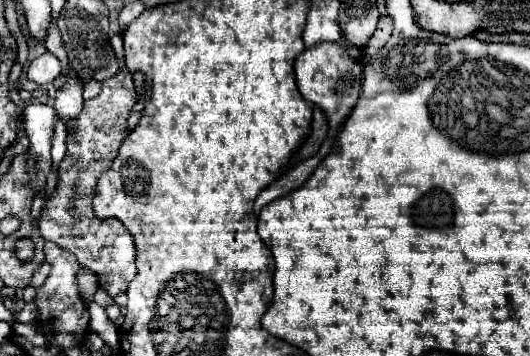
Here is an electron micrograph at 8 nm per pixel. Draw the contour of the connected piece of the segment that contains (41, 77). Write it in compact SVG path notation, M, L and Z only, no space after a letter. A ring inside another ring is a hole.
M45 52L45 54L37 56L27 68L27 80L37 82L37 84L49 84L57 76L61 76L61 62L51 52Z

